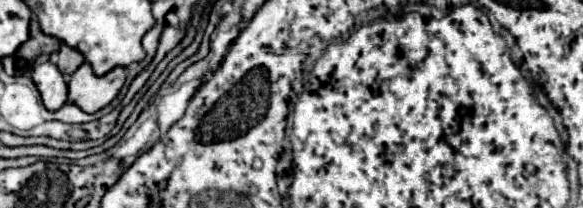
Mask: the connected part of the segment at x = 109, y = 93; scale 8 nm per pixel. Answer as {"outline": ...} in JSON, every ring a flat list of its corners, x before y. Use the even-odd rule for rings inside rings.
{"outline":[[83,63,69,81,69,99,87,113,95,113,107,107,125,83,125,69,115,67,103,77,97,77,91,71,89,63]]}

